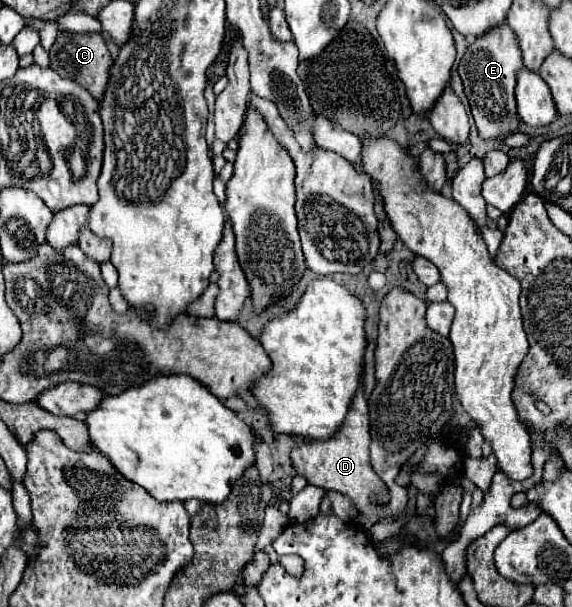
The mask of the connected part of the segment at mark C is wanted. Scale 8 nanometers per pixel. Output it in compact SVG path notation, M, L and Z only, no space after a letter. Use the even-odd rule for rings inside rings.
M61 31L53 47L49 49L49 59L51 59L51 69L55 69L61 77L71 77L79 81L79 85L83 85L97 101L99 97L103 97L103 89L107 87L107 69L111 67L113 59L101 35L97 33L81 35L81 33Z

